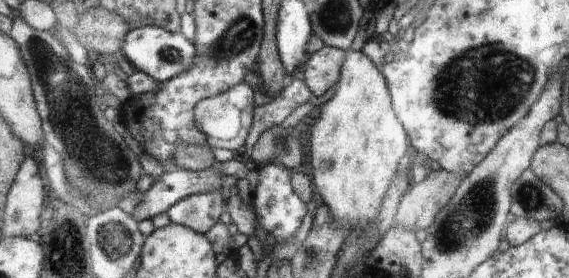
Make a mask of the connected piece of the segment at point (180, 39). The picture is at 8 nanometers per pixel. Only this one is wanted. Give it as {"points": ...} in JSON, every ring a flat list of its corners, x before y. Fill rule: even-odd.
{"points":[[158,26,134,27,127,33,122,48,122,57,128,59,136,70,148,74,160,84,190,69,196,57,196,45,182,32,169,32]]}

